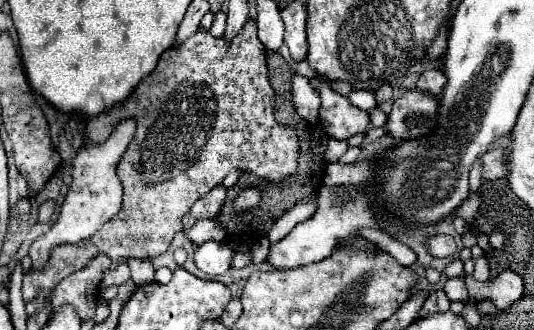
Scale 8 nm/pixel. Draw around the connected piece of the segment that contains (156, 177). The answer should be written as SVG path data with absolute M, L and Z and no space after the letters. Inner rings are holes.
M247 20L239 34L229 42L223 36L215 38L209 30L197 28L197 32L191 34L183 44L179 44L177 48L167 48L161 54L155 72L149 74L135 88L135 94L129 96L125 104L119 104L111 112L101 114L97 118L89 118L85 124L87 140L93 144L101 144L111 136L119 122L127 118L137 120L137 132L131 144L139 140L139 158L123 158L117 168L125 188L121 212L107 224L103 224L103 228L95 232L89 240L75 246L57 246L51 252L51 258L45 264L45 268L35 268L29 274L25 274L23 300L29 302L37 296L37 292L43 292L49 302L51 288L55 288L71 272L77 272L83 266L87 266L87 260L91 260L97 254L107 254L111 260L153 260L161 256L163 252L167 252L173 236L183 228L181 218L191 208L191 204L203 194L207 194L217 182L223 182L223 178L235 168L251 170L253 174L271 182L287 180L293 172L297 172L299 166L299 138L293 128L275 122L273 106L275 94L267 80L265 48L255 36L255 20Z

